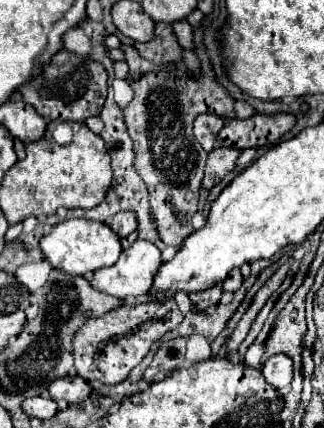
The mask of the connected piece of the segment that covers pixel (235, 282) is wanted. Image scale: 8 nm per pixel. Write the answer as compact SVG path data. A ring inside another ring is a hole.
M231 270L231 272L229 272L229 278L225 278L225 282L221 284L221 288L227 290L227 292L235 292L235 290L239 290L241 282L243 282L241 272L239 272L239 270Z

